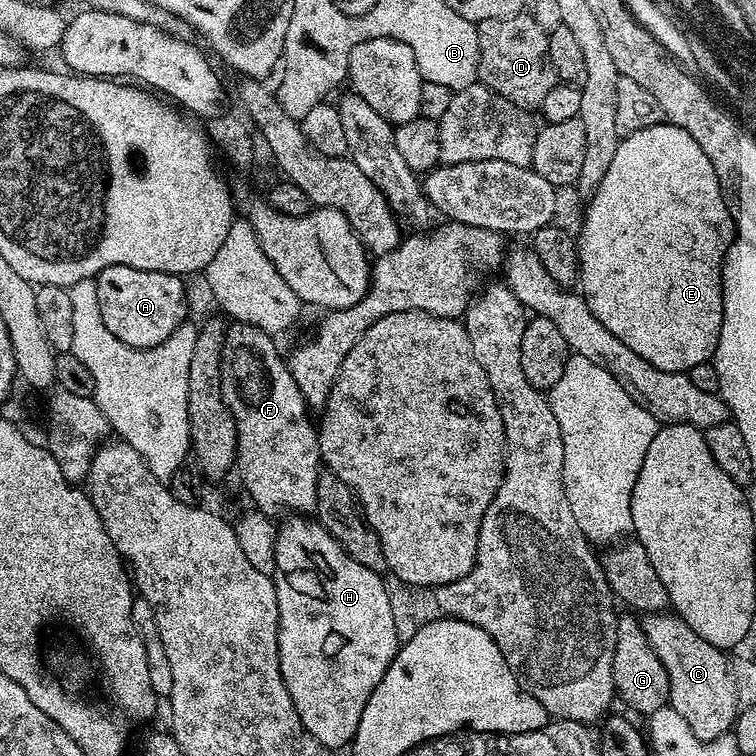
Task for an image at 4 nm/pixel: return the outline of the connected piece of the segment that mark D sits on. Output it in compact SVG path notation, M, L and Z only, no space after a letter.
M532 14L507 16L505 20L482 20L478 34L478 80L502 98L525 110L539 109L542 98L551 90L558 77L548 53L548 32Z

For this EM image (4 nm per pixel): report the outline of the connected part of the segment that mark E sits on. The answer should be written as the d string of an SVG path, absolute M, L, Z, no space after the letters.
M670 123L655 124L646 130L638 130L634 134L623 137L614 150L614 162L610 162L610 170L606 170L606 178L598 186L598 190L587 201L588 209L584 212L584 225L578 231L578 251L580 254L580 275L578 277L578 288L585 302L590 306L594 318L614 334L634 354L646 358L654 366L662 370L687 370L707 364L715 357L716 343L720 337L720 327L724 317L724 299L722 298L722 266L728 253L728 248L737 235L736 226L732 218L732 209L724 198L724 190L718 182L718 174L714 174L714 166L710 166L710 158L702 151L702 146L686 134L678 126Z

